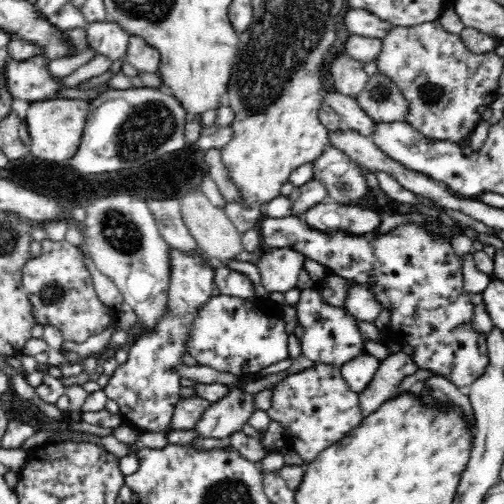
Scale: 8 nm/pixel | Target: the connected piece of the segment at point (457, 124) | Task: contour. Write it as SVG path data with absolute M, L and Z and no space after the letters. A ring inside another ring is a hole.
M439 19L418 23L414 26L390 26L382 38L378 56L374 58L378 74L394 82L407 102L404 122L422 134L430 142L450 142L456 144L471 136L472 131L482 121L484 112L491 107L498 96L502 57L496 51L476 54L466 48L459 34L452 33L442 26Z

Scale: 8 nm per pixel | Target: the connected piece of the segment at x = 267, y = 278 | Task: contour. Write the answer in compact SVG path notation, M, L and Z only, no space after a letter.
M264 249L256 264L264 288L269 293L296 289L305 259L292 249Z

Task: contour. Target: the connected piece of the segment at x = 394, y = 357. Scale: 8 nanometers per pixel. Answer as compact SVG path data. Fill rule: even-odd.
M392 353L379 362L376 374L370 384L359 392L358 404L362 416L370 416L376 412L383 402L396 396L401 381L410 374L418 372L420 365L414 362L414 356L402 353Z

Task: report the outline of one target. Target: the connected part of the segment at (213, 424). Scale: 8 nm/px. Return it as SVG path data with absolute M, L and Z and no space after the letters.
M235 386L224 398L211 403L192 428L204 438L228 441L232 434L248 423L255 412L253 395Z

